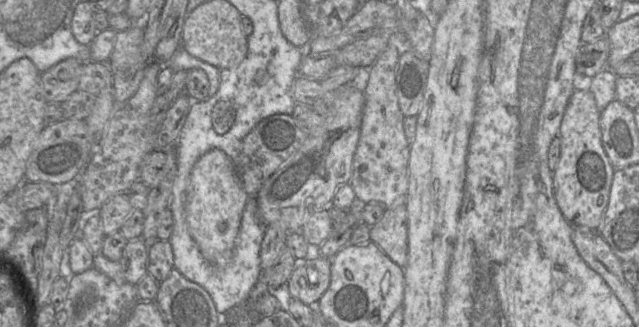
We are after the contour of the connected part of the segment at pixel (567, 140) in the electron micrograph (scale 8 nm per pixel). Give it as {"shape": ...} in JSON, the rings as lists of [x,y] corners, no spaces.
{"shape":[[[590,90],[573,92],[560,125],[559,163],[553,171],[553,188],[557,205],[573,226],[599,231],[607,208],[615,168],[602,145],[598,110]]]}

